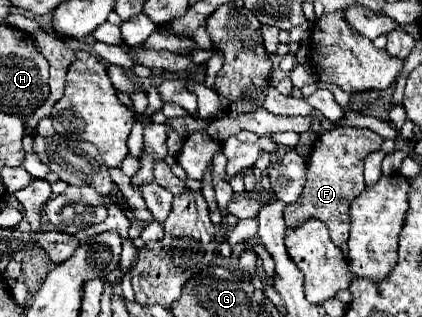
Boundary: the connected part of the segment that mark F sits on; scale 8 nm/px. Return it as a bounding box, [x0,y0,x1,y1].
[285,128,383,254]

